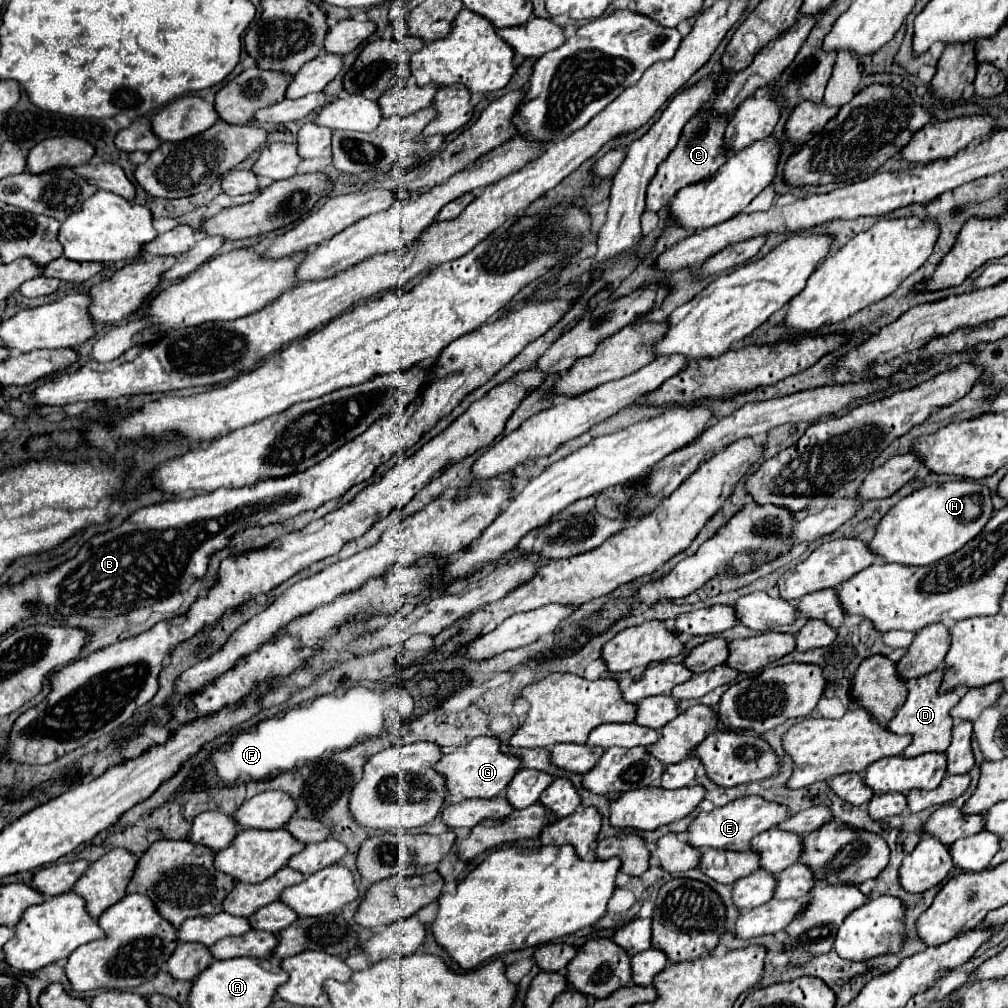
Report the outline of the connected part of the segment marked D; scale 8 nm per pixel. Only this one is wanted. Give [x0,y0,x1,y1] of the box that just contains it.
[887,668,961,756]

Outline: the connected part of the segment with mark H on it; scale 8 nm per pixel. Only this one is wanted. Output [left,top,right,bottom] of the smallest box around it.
[869,480,993,566]

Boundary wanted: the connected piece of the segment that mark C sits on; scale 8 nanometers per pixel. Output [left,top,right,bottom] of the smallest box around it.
[647,98,729,210]

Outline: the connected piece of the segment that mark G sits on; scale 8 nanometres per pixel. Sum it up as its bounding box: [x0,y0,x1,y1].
[435,736,519,798]

